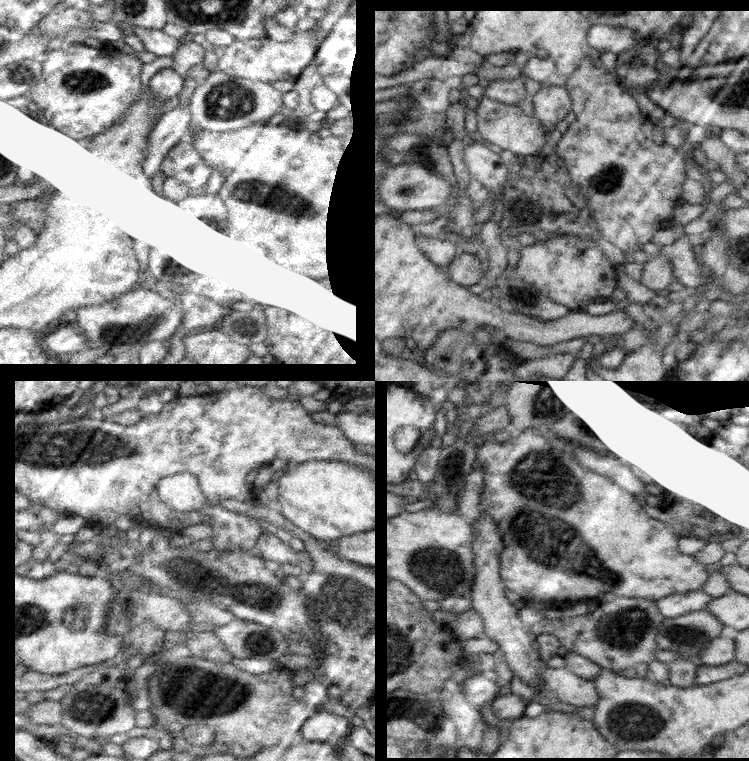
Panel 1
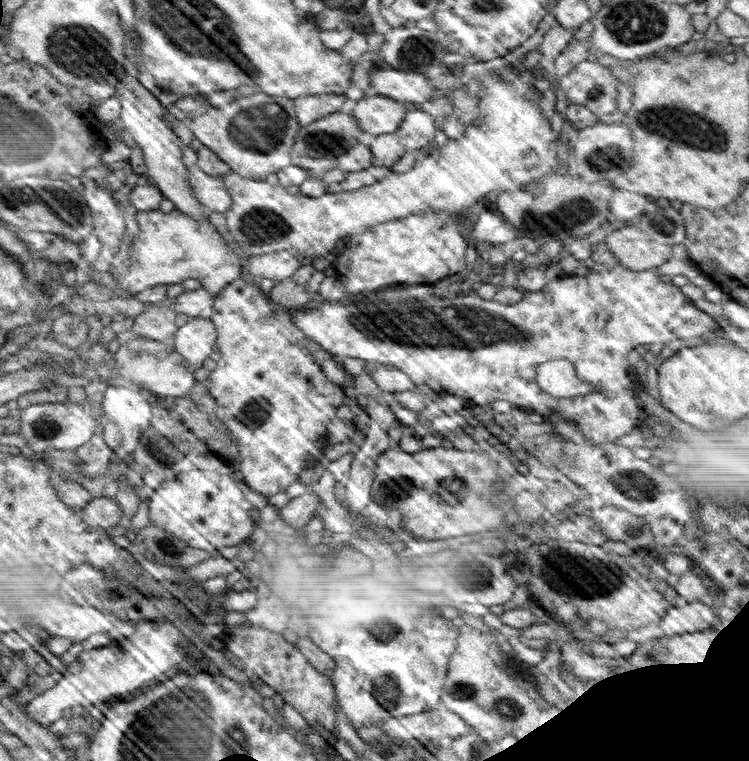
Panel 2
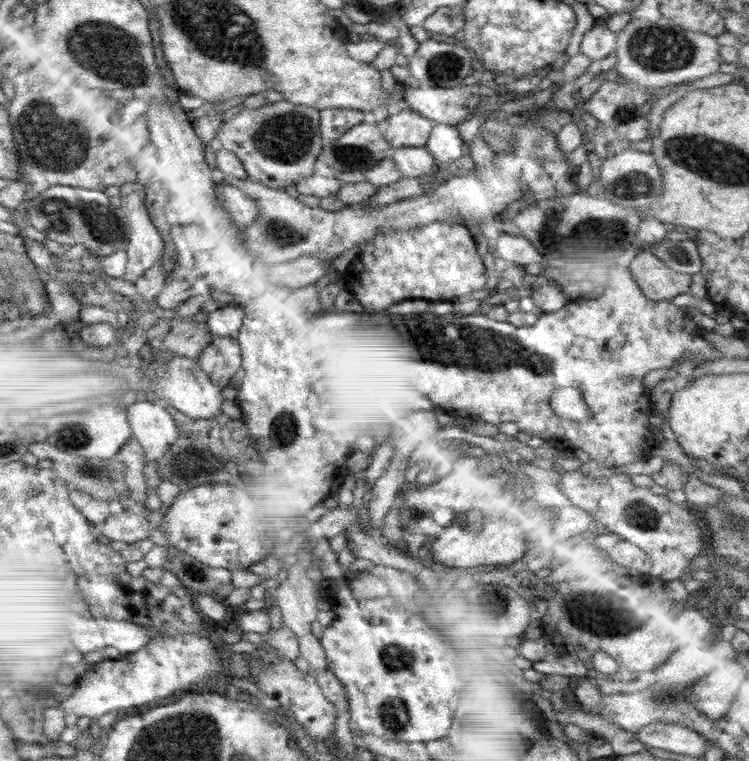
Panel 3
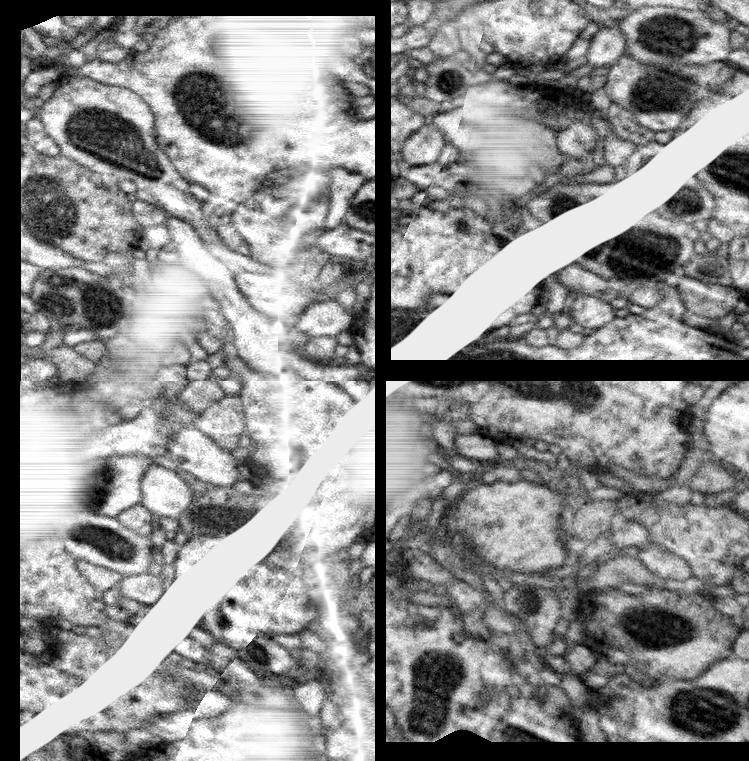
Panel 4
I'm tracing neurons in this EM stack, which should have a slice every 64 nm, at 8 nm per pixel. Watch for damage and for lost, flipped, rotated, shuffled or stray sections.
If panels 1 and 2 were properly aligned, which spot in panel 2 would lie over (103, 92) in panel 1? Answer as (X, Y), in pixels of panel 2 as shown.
(506, 17)

